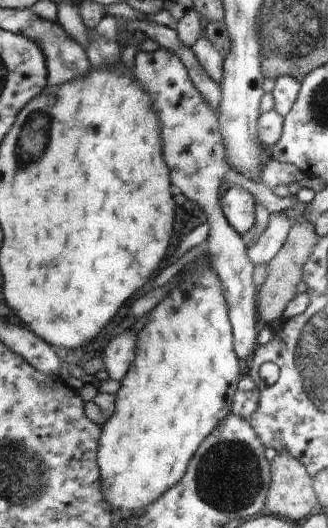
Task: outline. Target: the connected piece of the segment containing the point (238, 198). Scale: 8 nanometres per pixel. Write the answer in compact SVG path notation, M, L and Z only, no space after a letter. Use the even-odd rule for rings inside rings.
M232 185L222 198L222 211L227 222L245 235L255 226L255 203L256 199L240 185Z

